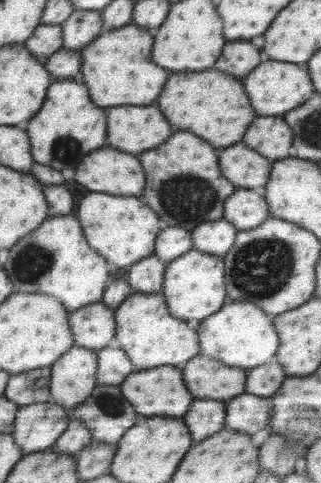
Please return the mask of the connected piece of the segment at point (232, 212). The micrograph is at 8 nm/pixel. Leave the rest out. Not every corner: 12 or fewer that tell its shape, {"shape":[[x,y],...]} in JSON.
{"shape":[[236,189],[224,204],[224,219],[239,231],[269,217],[258,191]]}

